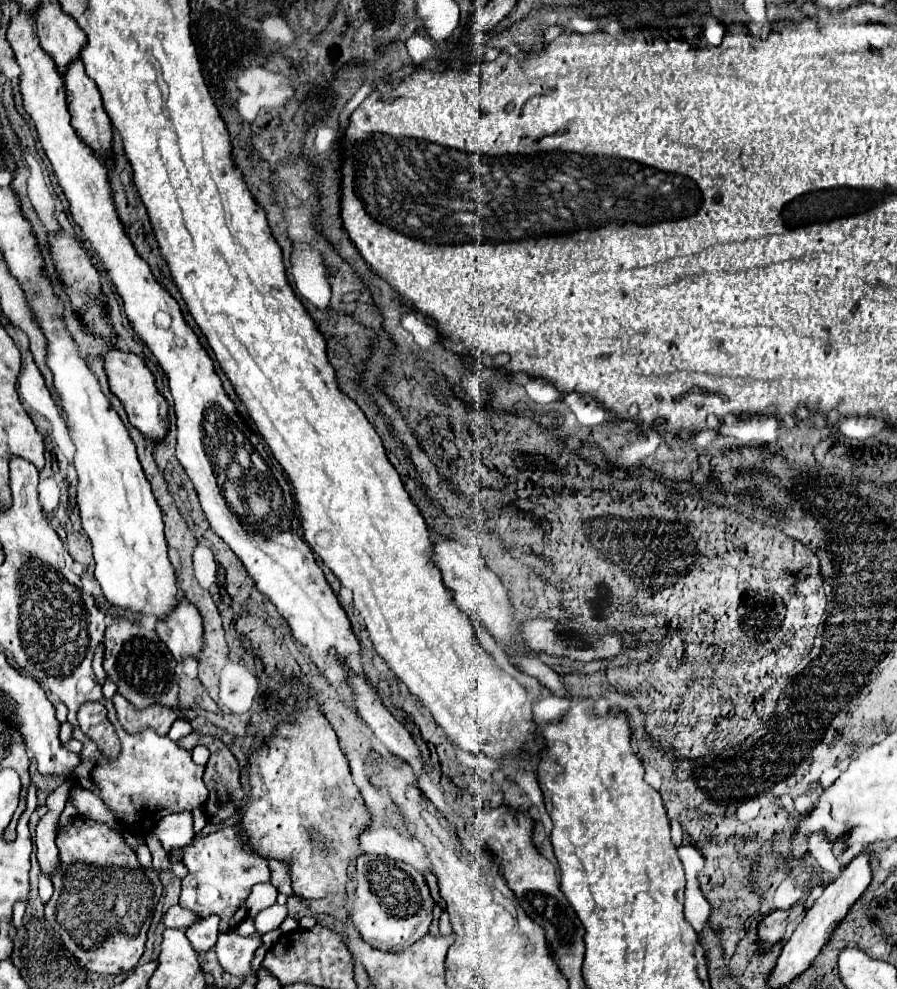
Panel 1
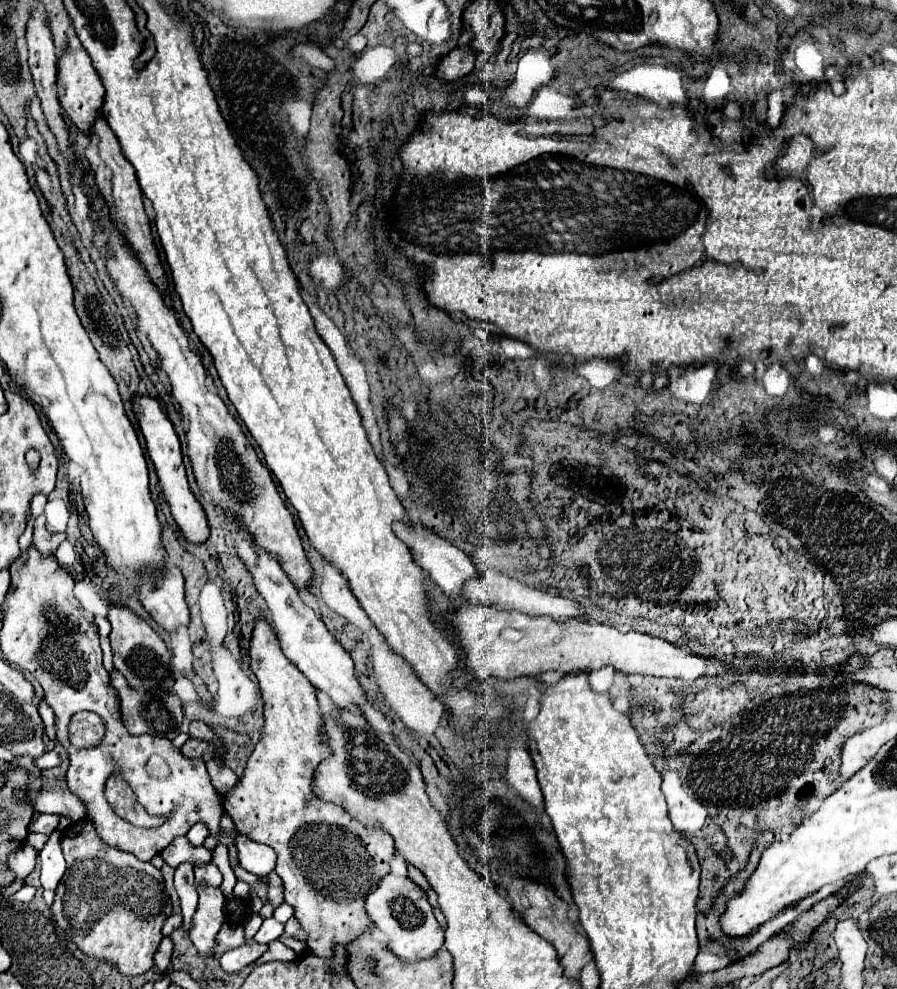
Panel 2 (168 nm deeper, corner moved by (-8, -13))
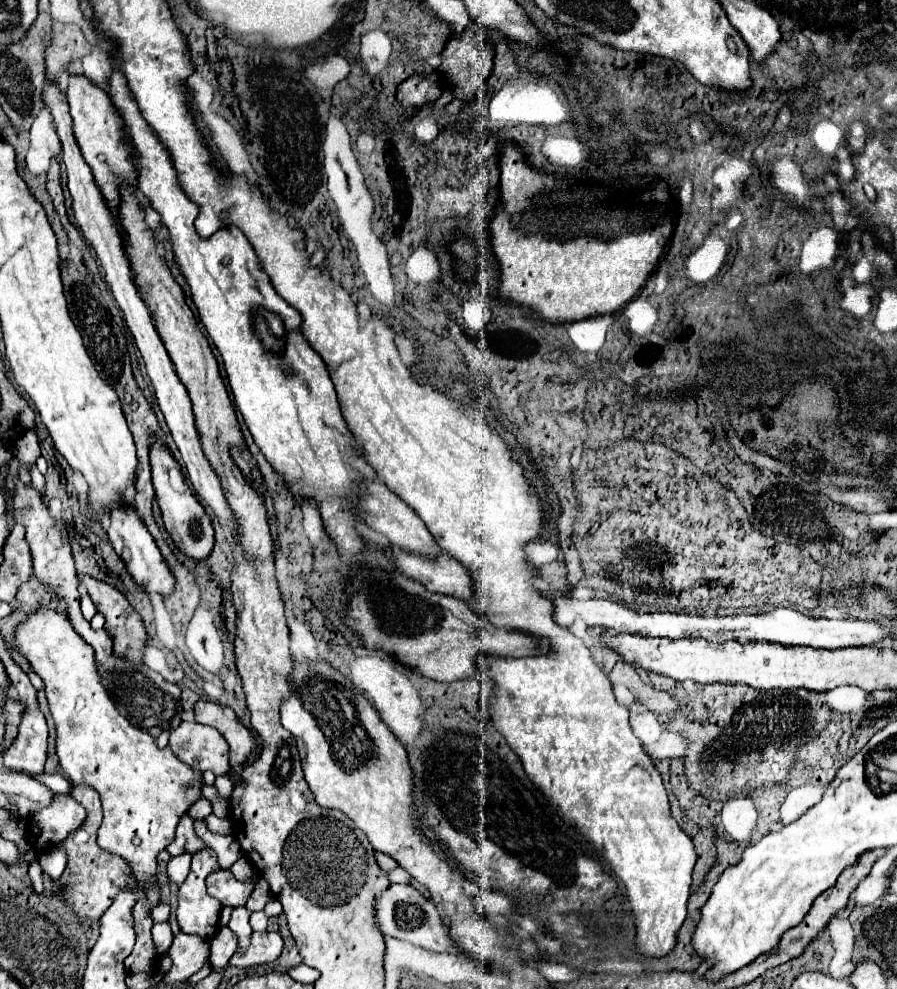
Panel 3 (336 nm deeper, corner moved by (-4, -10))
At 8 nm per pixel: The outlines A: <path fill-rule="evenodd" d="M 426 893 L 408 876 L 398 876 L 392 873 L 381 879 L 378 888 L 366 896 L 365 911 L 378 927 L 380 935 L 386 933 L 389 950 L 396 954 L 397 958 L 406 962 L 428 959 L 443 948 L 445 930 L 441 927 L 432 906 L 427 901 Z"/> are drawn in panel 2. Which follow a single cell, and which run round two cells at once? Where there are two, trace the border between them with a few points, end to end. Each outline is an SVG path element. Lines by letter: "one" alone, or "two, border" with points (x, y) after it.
A: one

